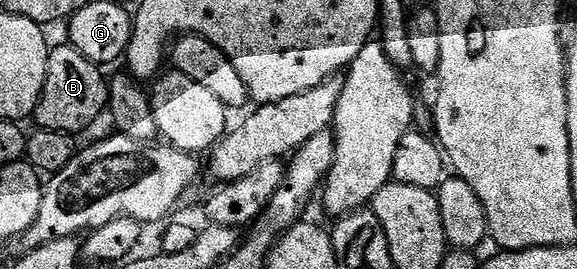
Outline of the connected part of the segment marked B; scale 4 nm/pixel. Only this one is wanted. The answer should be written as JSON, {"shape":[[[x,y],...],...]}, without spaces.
{"shape":[[[69,44],[63,46],[54,46],[50,52],[48,60],[48,68],[46,69],[46,79],[44,80],[44,88],[42,89],[42,99],[38,101],[38,109],[34,111],[33,121],[38,121],[37,125],[43,130],[60,130],[64,134],[77,135],[78,130],[82,130],[85,126],[90,126],[98,117],[103,117],[104,111],[108,106],[108,82],[104,77],[103,71],[90,62],[84,55],[75,50]]]}

